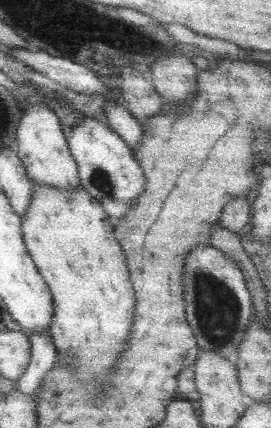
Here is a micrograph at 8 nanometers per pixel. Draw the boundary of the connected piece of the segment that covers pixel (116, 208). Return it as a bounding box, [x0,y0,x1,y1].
[66,118,142,226]

